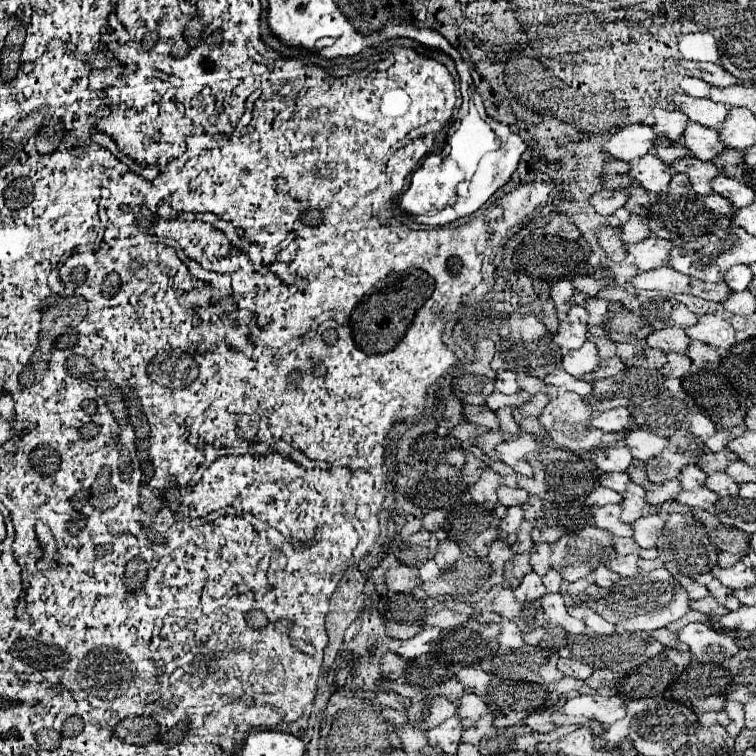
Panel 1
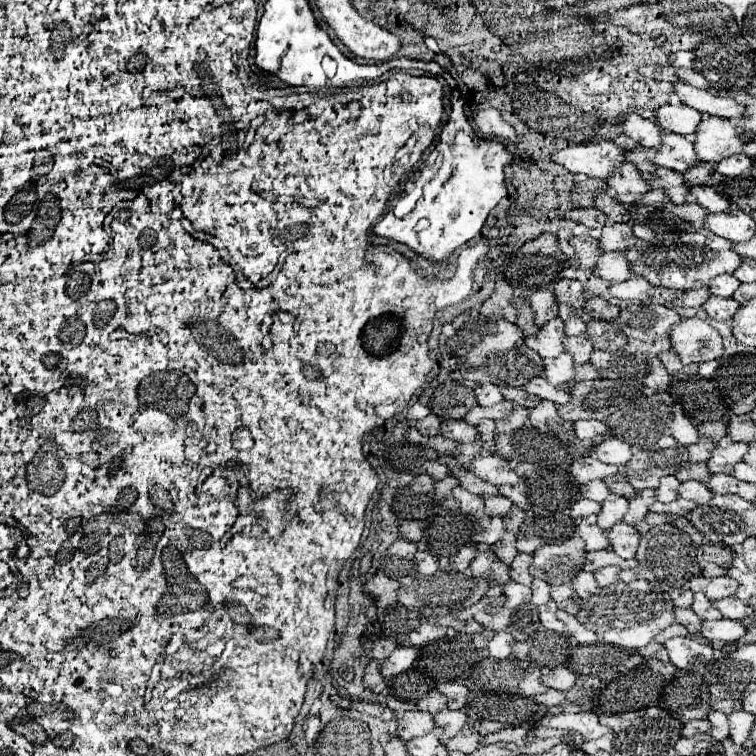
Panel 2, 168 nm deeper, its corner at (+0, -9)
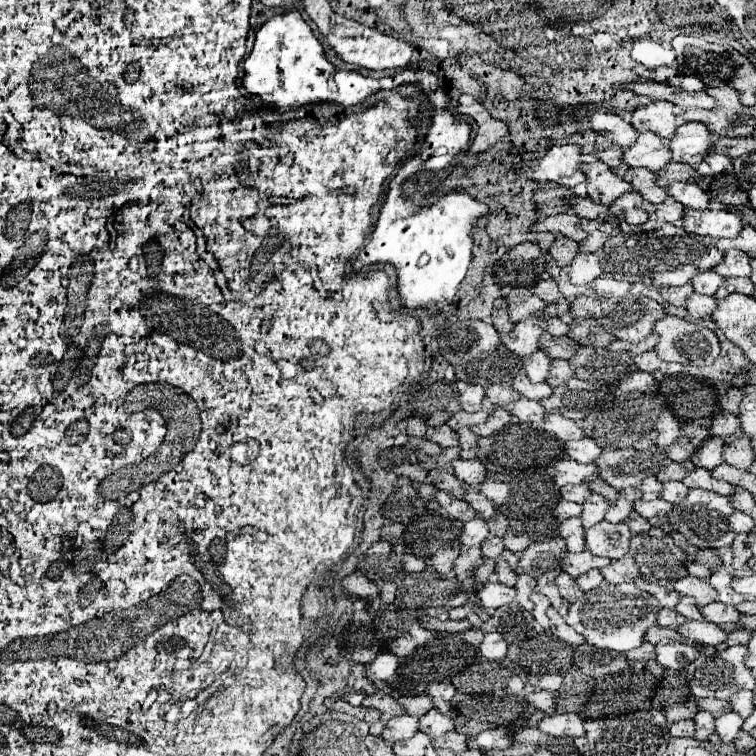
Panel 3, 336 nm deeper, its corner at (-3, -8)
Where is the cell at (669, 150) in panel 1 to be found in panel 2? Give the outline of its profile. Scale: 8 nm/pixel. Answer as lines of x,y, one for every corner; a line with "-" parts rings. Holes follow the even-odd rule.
638,147
638,149
634,149
634,151
628,153
628,159
630,159
642,173
650,173
650,171
654,171
654,167
656,167
656,165
652,163
654,155
656,155
656,149

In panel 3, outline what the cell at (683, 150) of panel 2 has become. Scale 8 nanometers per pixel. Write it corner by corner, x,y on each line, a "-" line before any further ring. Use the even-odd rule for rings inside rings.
639,132
637,140
629,148
625,148
623,162
627,166
659,172
669,164
669,148
665,148
665,140
653,136
653,132

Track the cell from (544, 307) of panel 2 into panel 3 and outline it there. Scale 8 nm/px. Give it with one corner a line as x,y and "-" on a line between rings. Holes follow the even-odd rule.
515,288
507,298
509,306
509,320
519,322
529,316
541,316
545,310
545,302
535,296
529,288

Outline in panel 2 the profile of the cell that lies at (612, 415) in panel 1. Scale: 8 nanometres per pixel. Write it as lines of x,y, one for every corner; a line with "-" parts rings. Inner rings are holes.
576,421
574,423
578,439
594,439
600,435
606,435
606,425
602,421

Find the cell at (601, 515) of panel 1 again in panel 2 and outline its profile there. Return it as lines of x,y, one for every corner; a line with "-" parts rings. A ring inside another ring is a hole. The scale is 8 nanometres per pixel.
588,515
588,517
580,519
576,531
578,531
580,537
586,541
586,551
608,549
608,547
610,547
610,539
606,537
606,531
602,531
602,529
598,527
596,515

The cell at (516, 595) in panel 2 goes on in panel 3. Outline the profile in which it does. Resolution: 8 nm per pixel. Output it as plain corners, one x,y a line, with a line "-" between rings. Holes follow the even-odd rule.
487,582
479,592
479,604
485,606
485,608
499,608
499,606
505,606
509,602
513,602
515,598
515,588
509,588
509,586
503,586
499,582

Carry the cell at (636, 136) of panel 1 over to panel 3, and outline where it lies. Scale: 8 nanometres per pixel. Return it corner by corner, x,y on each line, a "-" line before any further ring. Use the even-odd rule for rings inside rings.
575,144
551,146
547,154
529,172
529,180
553,182
567,188
581,184
585,178
581,176
581,172
577,172
579,154
581,154
581,148

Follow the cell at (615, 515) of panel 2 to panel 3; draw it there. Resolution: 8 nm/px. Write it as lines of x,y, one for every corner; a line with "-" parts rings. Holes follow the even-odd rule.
591,494
585,502
583,502
583,514
581,514
581,522
583,522
583,528
589,528
597,522
603,520
605,512
609,508
609,502
605,502
603,496
599,494

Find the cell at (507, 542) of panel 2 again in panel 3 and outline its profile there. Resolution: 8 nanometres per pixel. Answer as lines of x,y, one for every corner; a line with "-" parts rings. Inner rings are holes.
489,536
489,538
481,544
481,556
483,556
483,558
497,558
503,550
505,550
505,546
501,544
501,538
497,538
497,536

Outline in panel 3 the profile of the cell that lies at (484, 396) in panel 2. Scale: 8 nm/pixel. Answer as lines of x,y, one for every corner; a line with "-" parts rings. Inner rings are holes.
467,386
459,394
459,404
463,412
477,412
481,408
481,402
485,398
485,390
481,386

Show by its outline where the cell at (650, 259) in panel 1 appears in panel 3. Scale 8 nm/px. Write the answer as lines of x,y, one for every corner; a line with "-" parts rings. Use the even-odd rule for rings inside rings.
577,254
573,262
567,268
569,280
573,284
589,284
591,280
603,276
603,270
599,266
599,258
595,254

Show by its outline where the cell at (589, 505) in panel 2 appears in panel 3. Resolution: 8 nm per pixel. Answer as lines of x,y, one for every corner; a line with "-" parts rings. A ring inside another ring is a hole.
559,502
553,510
553,516
557,516
557,520
565,520
565,518
573,518
573,516
581,516
583,506
575,504
575,502

